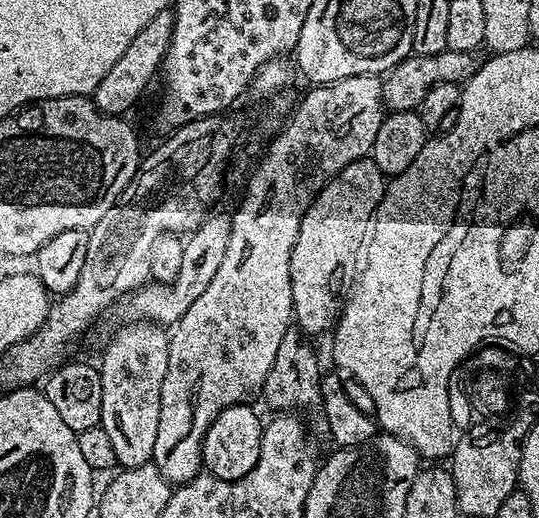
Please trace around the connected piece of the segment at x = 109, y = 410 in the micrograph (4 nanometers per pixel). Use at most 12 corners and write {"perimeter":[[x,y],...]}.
{"perimeter":[[131,320],[100,360],[101,427],[151,464],[170,333]]}

